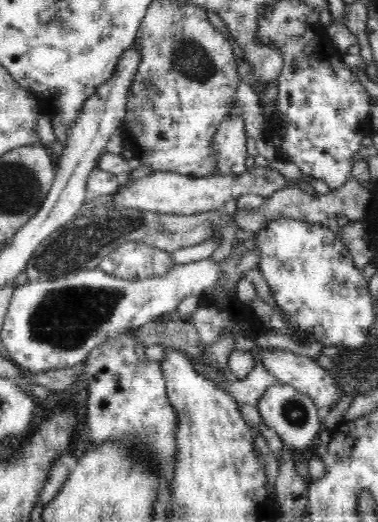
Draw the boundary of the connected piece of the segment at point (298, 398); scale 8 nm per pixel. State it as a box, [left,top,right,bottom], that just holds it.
[257,381,324,453]

